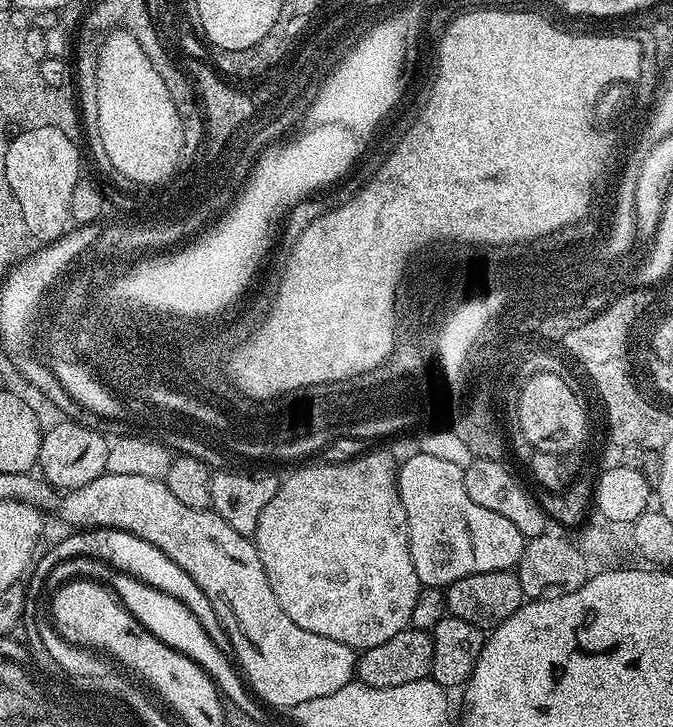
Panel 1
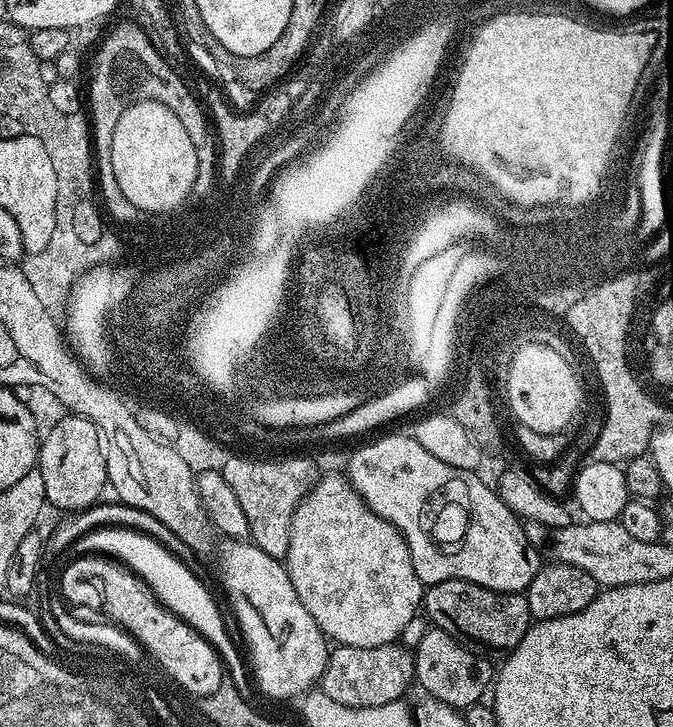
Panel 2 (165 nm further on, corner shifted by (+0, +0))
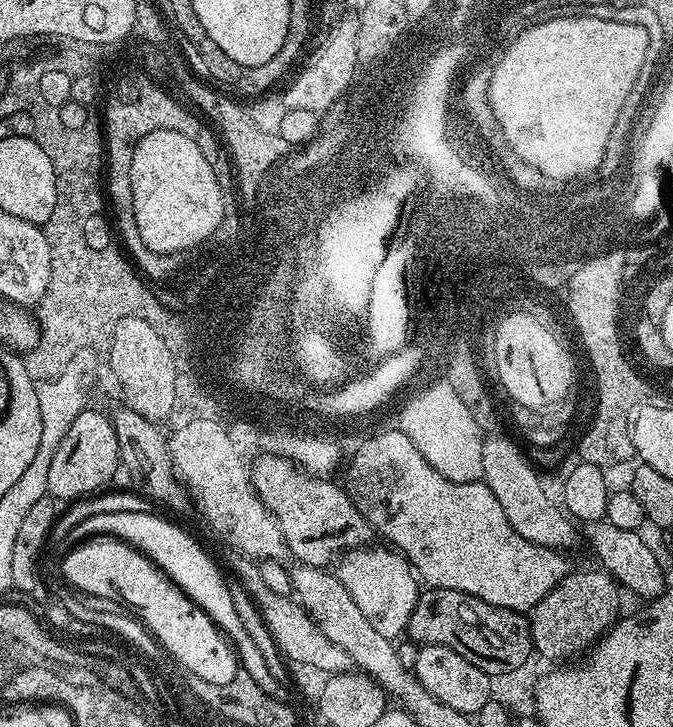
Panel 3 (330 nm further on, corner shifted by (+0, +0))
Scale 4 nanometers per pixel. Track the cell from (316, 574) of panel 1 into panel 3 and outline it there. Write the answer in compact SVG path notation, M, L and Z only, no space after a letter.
M365 546L354 548L339 557L338 575L342 586L350 590L354 602L358 602L358 610L366 614L370 626L378 630L378 634L389 638L400 638L405 635L410 614L414 614L414 606L422 591L421 581L413 567L391 547L376 548Z

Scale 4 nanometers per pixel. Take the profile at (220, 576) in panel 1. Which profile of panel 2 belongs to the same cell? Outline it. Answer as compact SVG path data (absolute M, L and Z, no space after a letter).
M228 538L223 543L221 548L219 545L218 555L215 557L216 564L220 567L218 584L224 589L224 594L228 597L238 618L238 626L244 635L244 648L250 661L250 672L254 677L255 687L261 688L266 695L273 696L276 700L288 700L291 696L303 697L324 673L330 651L329 641L318 626L318 622L310 618L306 606L302 606L298 598L298 590L294 590L288 577L287 567L277 557L266 554L266 550L251 542Z

